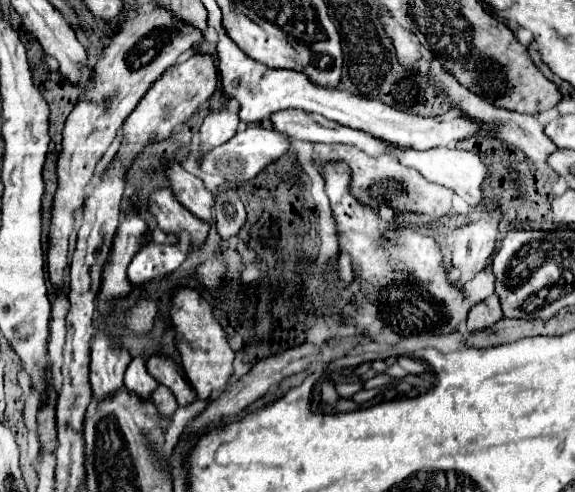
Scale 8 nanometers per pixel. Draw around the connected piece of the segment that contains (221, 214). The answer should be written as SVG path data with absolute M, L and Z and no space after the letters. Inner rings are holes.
M226 187L216 195L216 227L222 241L226 243L230 237L234 237L244 221L246 211L238 193L232 187Z

